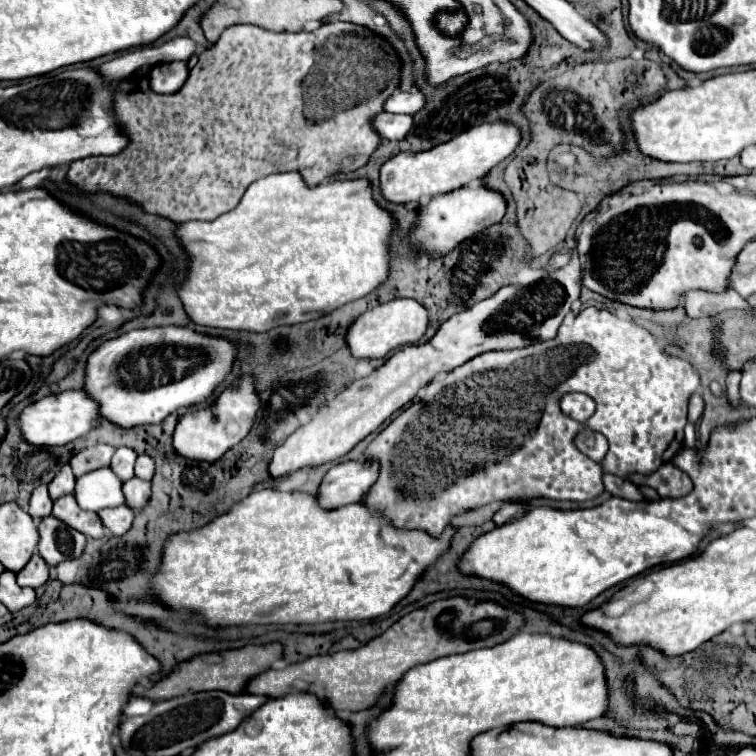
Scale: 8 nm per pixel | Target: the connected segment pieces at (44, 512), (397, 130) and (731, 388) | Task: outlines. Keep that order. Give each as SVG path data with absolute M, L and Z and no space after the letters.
M40 485L40 487L34 489L32 499L30 499L30 509L28 509L28 513L30 513L36 521L40 521L40 519L44 519L44 517L48 517L48 515L52 513L52 501L50 501L50 497L48 497L46 485Z
M384 111L376 117L376 127L380 127L380 135L384 139L402 141L414 129L414 115L394 115Z
M728 371L728 377L726 377L726 395L728 395L730 403L738 403L740 401L738 383L740 383L740 371Z

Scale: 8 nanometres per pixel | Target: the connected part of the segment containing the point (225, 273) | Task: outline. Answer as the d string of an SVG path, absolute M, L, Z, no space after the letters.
M288 171L288 173L274 173L264 179L258 179L250 185L250 189L244 193L240 205L224 215L220 215L214 221L186 221L178 225L176 235L180 237L182 245L188 249L192 255L192 265L190 265L190 275L184 281L180 289L180 299L184 303L186 313L190 315L192 321L206 325L206 327L222 327L222 329L248 329L248 331L268 331L278 325L294 325L294 323L304 323L312 321L316 317L322 317L324 313L330 313L350 301L356 301L360 297L366 297L370 291L378 289L382 283L388 281L390 277L390 241L394 231L398 229L398 221L394 213L382 209L374 195L372 195L372 183L368 179L328 179L322 181L320 185L304 185L306 181L302 179L300 173Z

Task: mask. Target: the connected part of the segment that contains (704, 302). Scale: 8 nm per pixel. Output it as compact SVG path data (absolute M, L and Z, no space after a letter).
M728 285L722 293L710 293L710 291L688 291L684 295L684 309L690 317L702 317L702 315L718 315L726 309L748 309L748 303Z

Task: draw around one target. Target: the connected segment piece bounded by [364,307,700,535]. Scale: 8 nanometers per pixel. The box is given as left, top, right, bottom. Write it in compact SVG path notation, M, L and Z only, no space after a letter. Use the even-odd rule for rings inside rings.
M586 307L572 327L562 325L550 341L534 341L510 351L488 351L450 373L438 373L426 387L424 399L400 411L368 445L364 457L380 463L380 477L364 501L370 507L384 509L396 527L426 529L432 535L440 535L456 513L482 507L490 501L518 497L592 499L604 491L604 471L622 479L634 473L650 475L678 453L684 445L688 401L698 385L700 377L692 363L660 351L648 329L624 321L608 309ZM568 391L582 391L596 401L596 411L588 421L576 423L560 411L558 401ZM584 427L600 431L608 439L608 455L600 465L572 443Z

